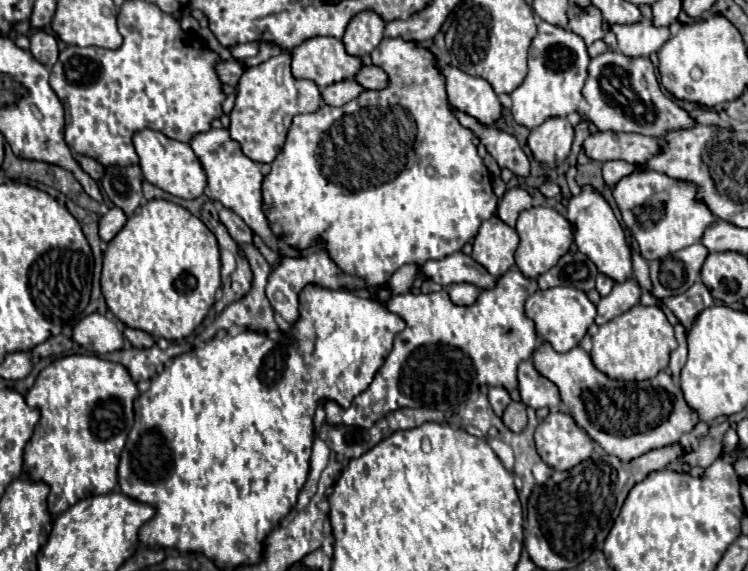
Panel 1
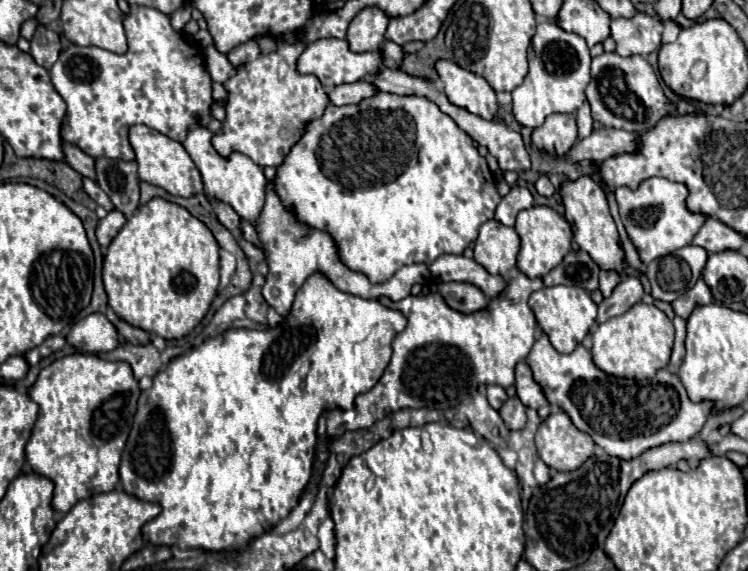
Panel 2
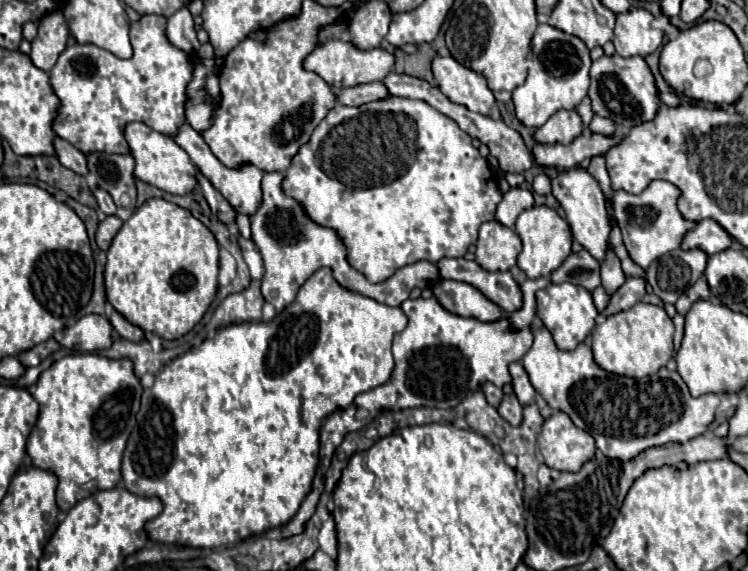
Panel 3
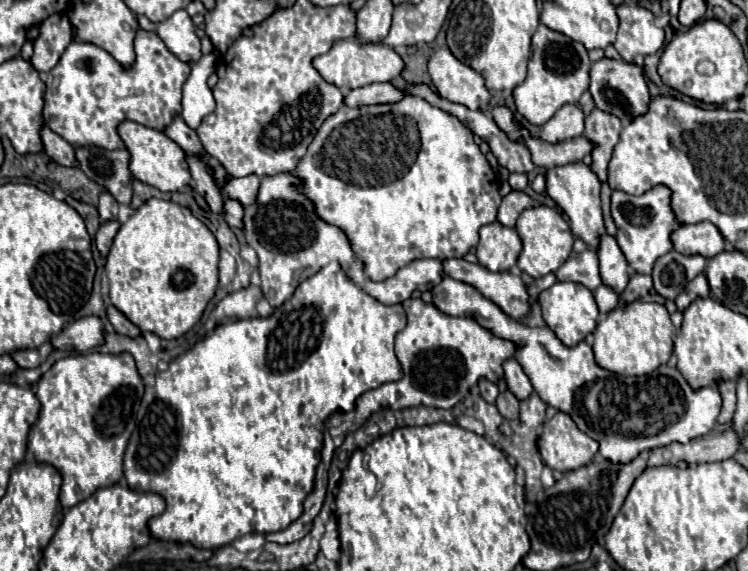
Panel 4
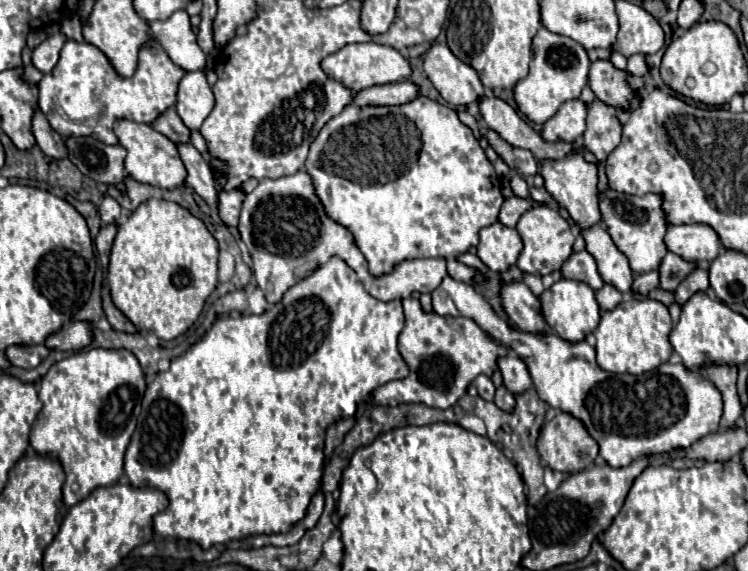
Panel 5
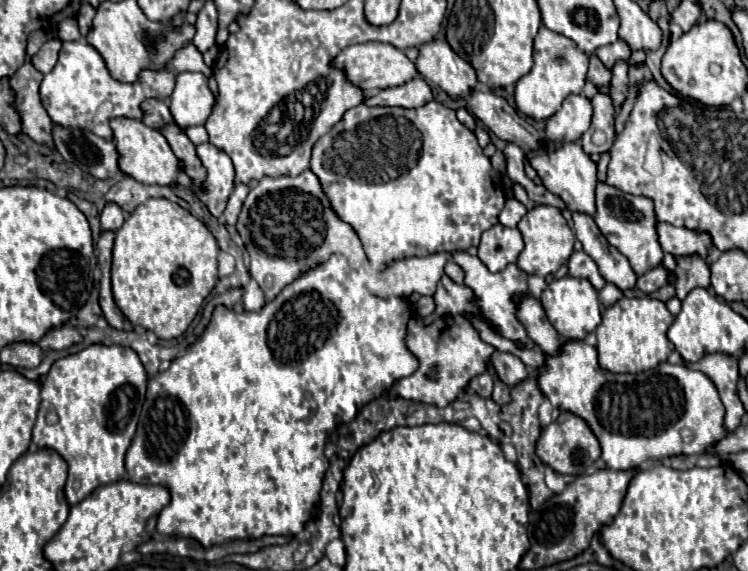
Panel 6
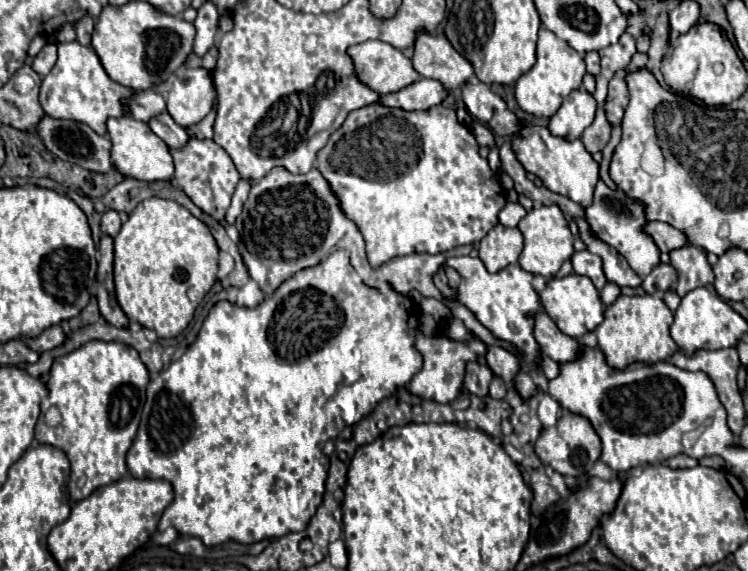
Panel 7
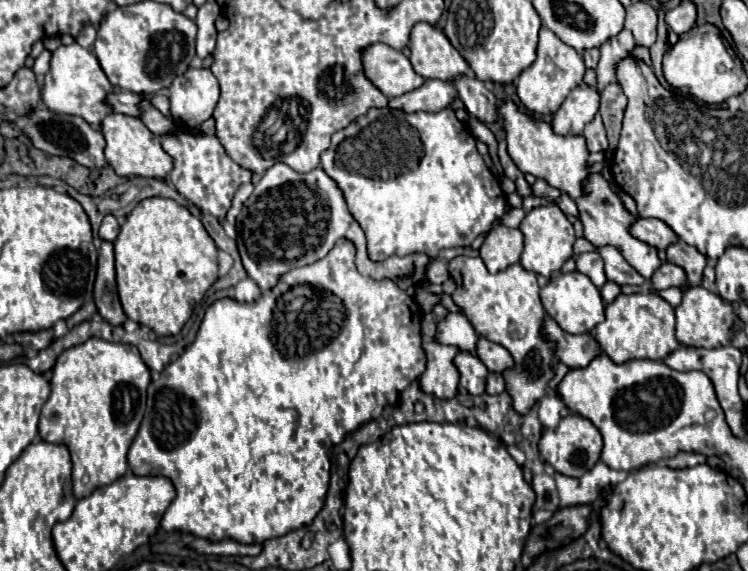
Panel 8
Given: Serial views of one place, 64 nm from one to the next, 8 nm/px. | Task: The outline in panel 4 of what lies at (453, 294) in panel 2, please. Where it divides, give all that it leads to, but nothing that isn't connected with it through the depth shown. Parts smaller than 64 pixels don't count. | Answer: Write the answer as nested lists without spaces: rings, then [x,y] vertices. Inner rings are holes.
[[[442,278],[438,288],[432,288],[432,296],[432,302],[440,308],[440,312],[474,318],[480,326],[516,342],[520,346],[516,360],[528,374],[534,392],[548,406],[572,416],[576,426],[600,444],[600,454],[612,462],[624,464],[634,460],[642,450],[668,446],[672,442],[686,444],[708,434],[716,426],[716,418],[722,408],[720,392],[716,388],[692,390],[678,368],[664,364],[648,376],[620,376],[600,368],[586,342],[568,348],[550,328],[528,326],[526,322],[510,318],[492,300],[480,296],[480,292],[476,292],[470,284]]]

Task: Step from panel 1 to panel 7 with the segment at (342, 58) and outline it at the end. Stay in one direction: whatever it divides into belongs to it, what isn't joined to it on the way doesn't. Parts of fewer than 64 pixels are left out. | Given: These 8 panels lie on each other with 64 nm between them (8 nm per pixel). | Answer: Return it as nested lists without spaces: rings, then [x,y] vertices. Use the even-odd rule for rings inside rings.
[[[368,40],[350,46],[346,52],[354,62],[358,80],[378,94],[398,92],[400,88],[420,80],[412,60],[408,60],[398,48],[386,42]]]

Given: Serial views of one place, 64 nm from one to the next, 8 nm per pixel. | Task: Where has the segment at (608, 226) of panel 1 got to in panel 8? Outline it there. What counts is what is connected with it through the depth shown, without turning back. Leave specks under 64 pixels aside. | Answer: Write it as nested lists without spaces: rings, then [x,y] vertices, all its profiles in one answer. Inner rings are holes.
[[[502,102],[500,116],[504,116],[508,154],[512,156],[514,164],[522,172],[528,172],[536,178],[546,180],[552,188],[566,192],[574,200],[584,194],[582,184],[588,180],[588,176],[594,174],[594,172],[602,172],[604,163],[595,163],[588,166],[588,150],[586,150],[586,140],[582,136],[556,136],[552,132],[550,124],[518,112],[514,102]]]

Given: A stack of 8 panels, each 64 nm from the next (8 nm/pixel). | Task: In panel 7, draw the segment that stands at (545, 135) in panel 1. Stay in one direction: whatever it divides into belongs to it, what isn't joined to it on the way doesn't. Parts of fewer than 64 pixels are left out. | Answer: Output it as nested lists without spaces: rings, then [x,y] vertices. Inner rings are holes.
[[[580,88],[562,102],[558,112],[550,118],[548,130],[552,136],[576,140],[580,138],[584,128],[592,124],[594,112],[596,112],[596,100],[592,98],[592,94]]]

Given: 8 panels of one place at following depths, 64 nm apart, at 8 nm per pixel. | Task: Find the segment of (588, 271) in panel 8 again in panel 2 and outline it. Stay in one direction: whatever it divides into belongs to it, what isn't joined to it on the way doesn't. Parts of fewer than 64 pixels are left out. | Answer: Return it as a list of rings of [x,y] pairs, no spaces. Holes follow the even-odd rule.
[[[568,252],[564,260],[552,268],[544,278],[544,286],[580,286],[588,292],[598,288],[598,264],[586,252]]]

